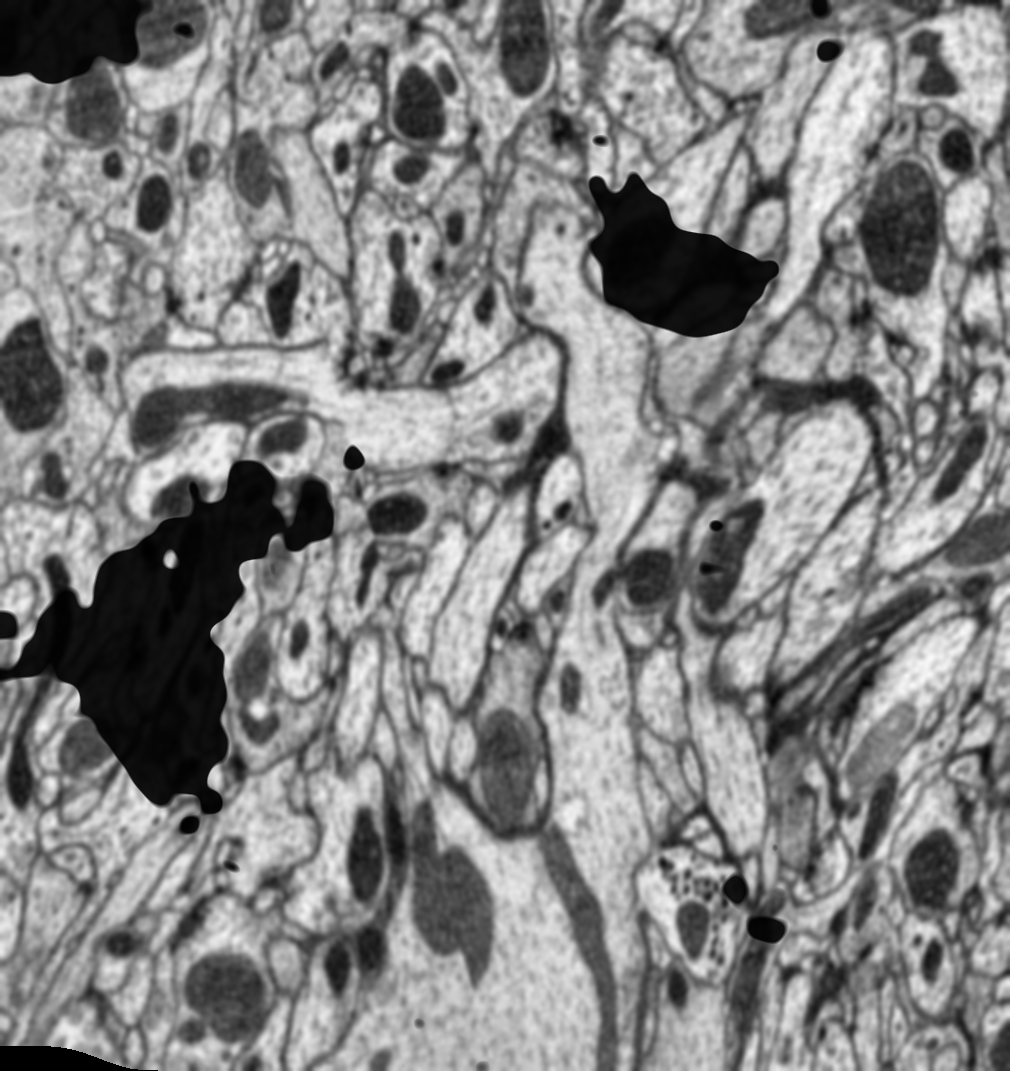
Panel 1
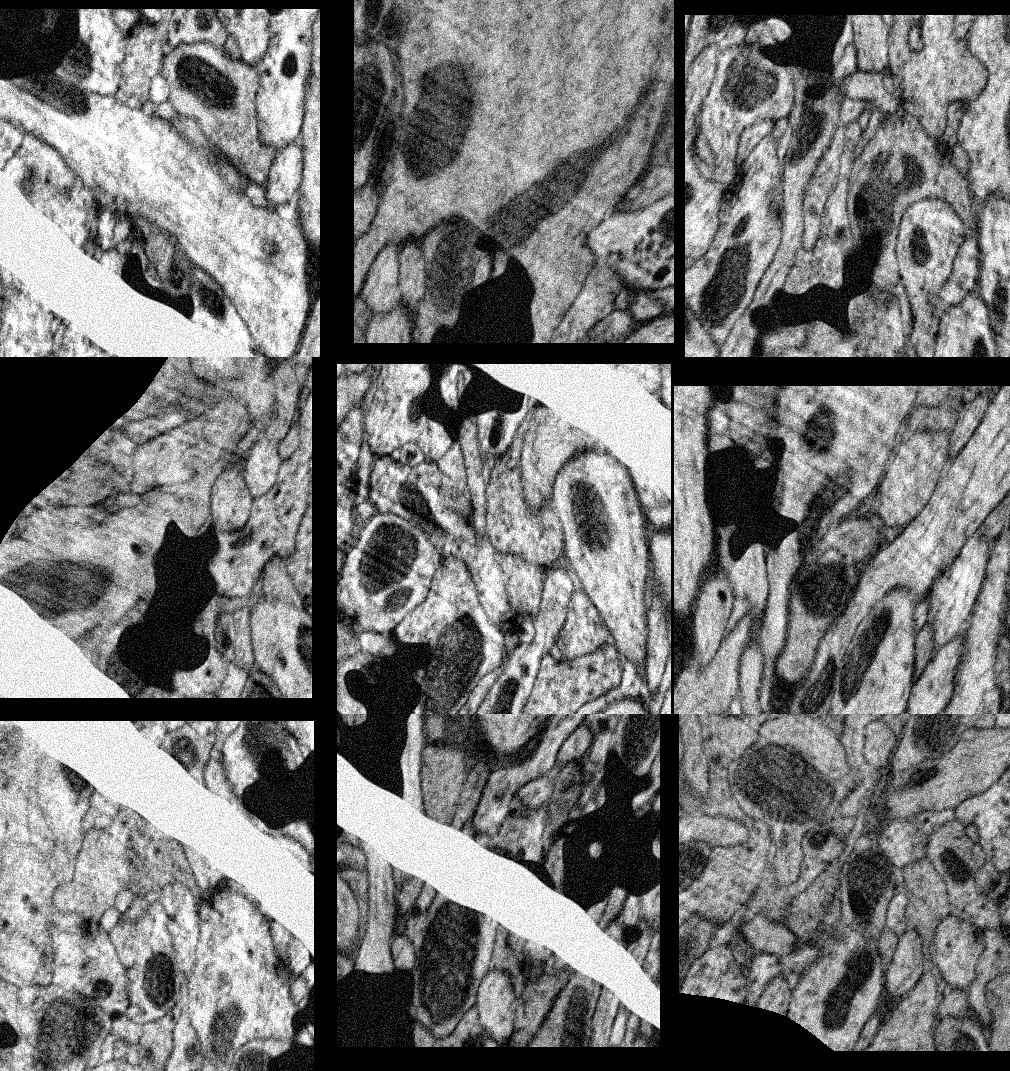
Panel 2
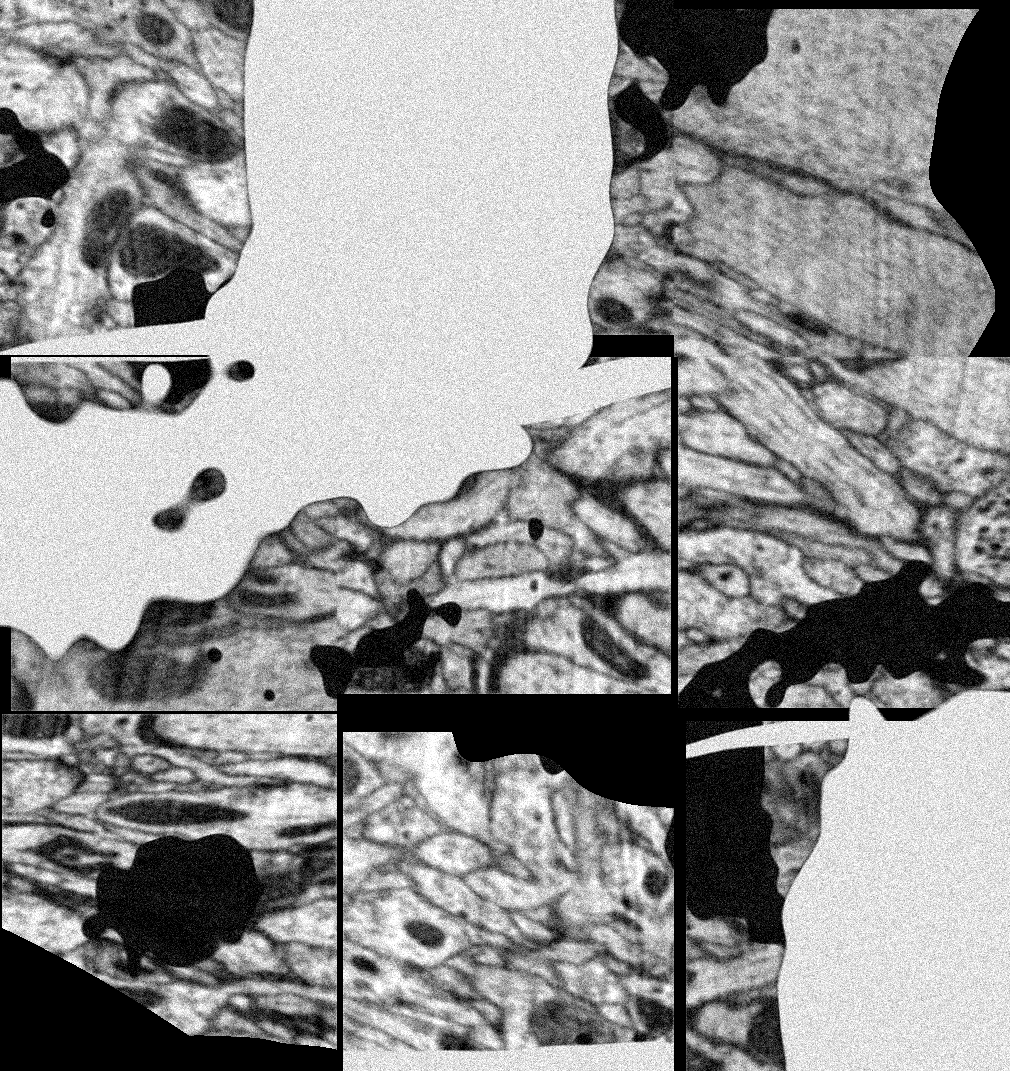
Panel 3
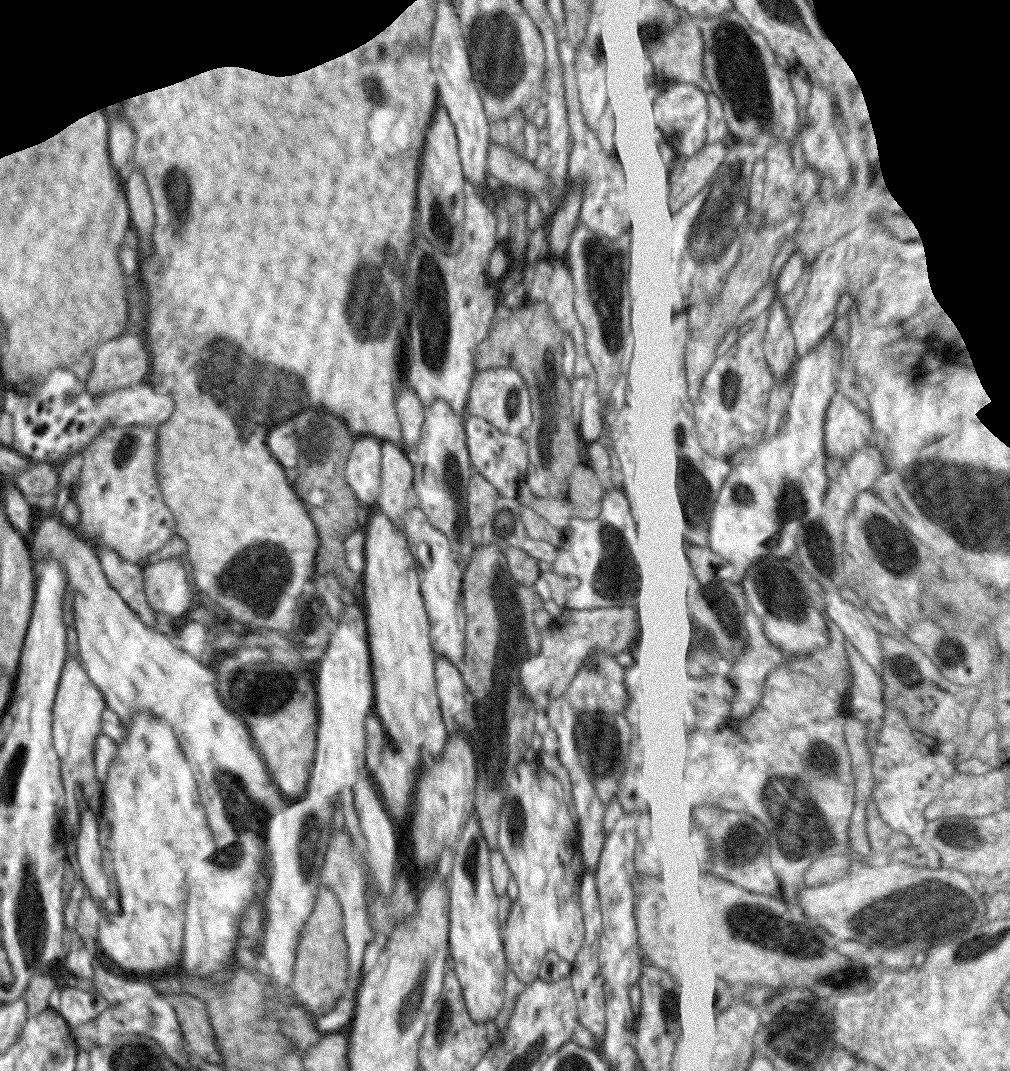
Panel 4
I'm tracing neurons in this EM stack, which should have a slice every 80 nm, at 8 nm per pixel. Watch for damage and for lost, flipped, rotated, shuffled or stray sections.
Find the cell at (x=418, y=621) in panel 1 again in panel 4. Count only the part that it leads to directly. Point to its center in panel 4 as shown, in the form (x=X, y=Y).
(x=442, y=590)

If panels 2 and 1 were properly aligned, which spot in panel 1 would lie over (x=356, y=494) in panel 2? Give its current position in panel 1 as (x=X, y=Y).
(x=366, y=143)

